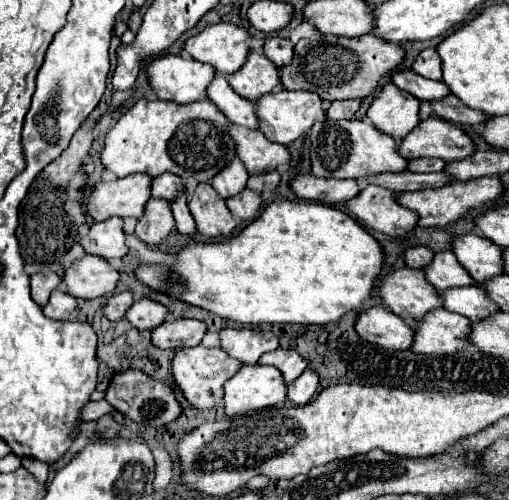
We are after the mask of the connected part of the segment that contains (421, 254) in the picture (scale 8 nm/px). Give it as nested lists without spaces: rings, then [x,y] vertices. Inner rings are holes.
[[[409,247],[405,253],[405,263],[411,269],[425,269],[433,261],[433,251],[427,247]]]

